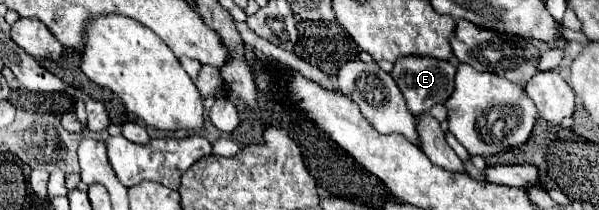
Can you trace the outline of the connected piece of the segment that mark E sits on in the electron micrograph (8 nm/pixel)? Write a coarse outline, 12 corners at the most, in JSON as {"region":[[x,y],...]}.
{"region":[[403,56],[391,76],[413,114],[451,96],[451,60]]}

